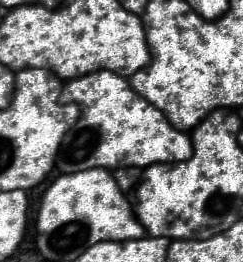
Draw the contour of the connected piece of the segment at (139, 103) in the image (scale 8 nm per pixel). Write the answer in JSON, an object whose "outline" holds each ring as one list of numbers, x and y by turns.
{"outline":[[95,71,65,83,61,103,75,101,81,107,81,119,71,127,61,143,57,167,61,173,75,173,91,167,147,167,151,163,185,161,193,153,191,137,171,127,165,115,131,89,125,77,111,71]]}

